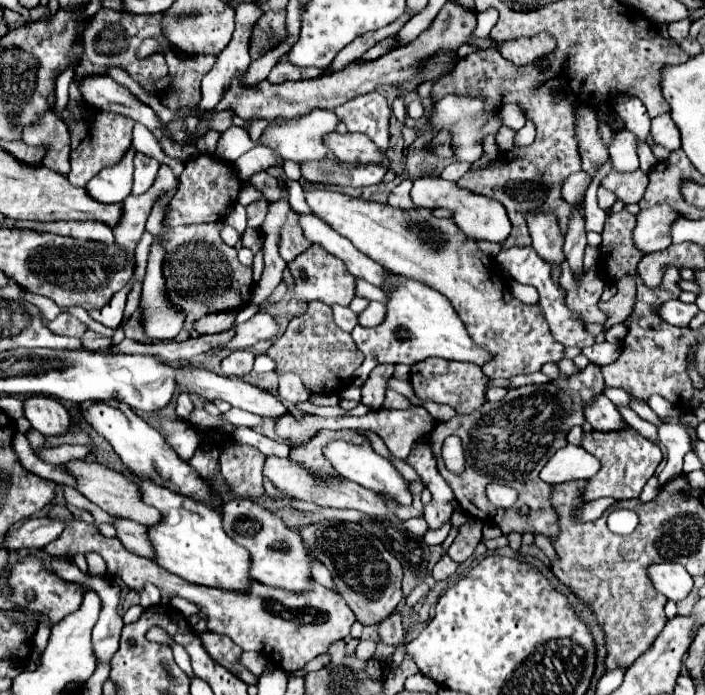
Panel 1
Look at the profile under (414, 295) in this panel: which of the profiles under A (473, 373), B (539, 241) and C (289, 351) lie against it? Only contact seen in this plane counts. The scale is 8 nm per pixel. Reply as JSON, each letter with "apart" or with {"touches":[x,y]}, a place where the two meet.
{"A":{"touches":[449,360]},"B":"apart","C":{"touches":[361,352]}}

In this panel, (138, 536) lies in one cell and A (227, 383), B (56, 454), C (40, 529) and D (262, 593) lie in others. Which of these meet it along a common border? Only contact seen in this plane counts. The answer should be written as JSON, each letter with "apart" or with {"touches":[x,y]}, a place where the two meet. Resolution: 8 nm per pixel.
{"A":"apart","B":"apart","C":"apart","D":{"touches":[133,552]}}

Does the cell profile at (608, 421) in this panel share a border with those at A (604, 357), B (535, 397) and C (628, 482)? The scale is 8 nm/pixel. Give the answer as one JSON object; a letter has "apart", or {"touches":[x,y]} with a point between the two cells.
{"A":"apart","B":{"touches":[587,405]},"C":{"touches":[610,430]}}

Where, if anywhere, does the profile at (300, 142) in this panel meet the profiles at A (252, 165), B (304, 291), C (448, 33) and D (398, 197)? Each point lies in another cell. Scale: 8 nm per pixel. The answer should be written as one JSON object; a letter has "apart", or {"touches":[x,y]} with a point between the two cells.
{"A":{"touches":[264,145]},"B":"apart","C":{"touches":[309,111]},"D":"apart"}

